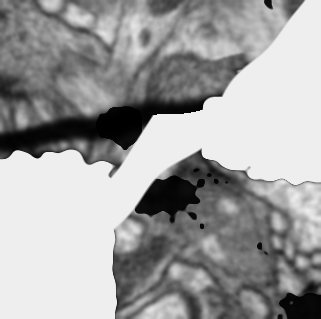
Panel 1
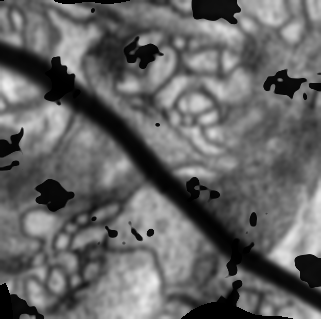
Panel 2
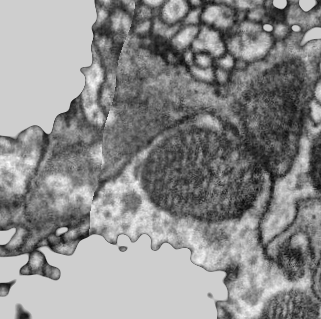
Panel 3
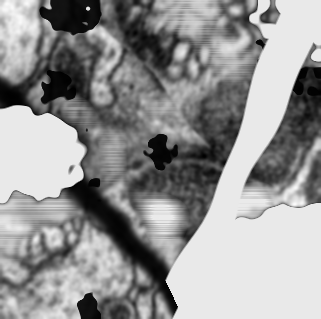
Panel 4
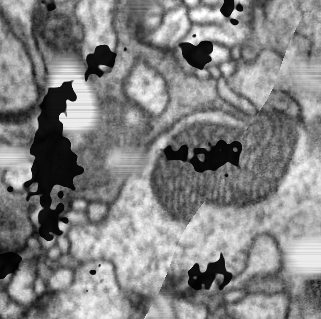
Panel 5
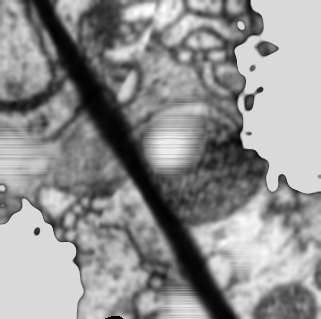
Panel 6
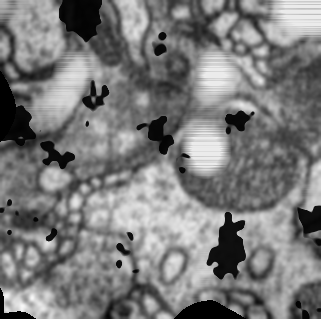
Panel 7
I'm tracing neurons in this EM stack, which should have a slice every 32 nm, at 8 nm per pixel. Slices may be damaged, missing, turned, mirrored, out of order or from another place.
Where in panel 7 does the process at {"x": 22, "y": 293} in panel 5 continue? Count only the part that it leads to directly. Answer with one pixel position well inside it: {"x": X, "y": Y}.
{"x": 32, "y": 258}

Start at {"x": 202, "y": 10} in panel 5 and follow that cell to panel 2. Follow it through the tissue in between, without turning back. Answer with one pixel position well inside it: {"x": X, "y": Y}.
{"x": 208, "y": 61}

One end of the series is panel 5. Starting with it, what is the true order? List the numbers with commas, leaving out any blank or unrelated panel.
5, 1, 6, 2, 7, 3, 4

